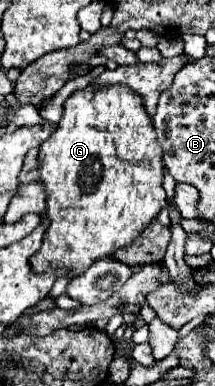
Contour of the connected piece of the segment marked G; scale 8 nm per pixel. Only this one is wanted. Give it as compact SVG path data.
M108 86L108 88L100 88L100 90L76 90L66 102L64 102L64 114L60 118L60 122L54 126L52 136L40 144L40 154L38 154L38 182L44 184L46 190L46 216L48 216L48 226L44 232L44 240L40 250L30 258L30 268L36 274L48 272L48 268L54 270L64 270L70 278L76 278L80 274L84 274L90 264L94 260L102 260L102 258L110 258L116 250L126 248L128 244L132 244L136 238L140 238L140 232L144 232L144 228L152 222L152 218L156 218L160 214L162 208L168 206L164 188L162 188L162 170L164 170L164 162L162 162L162 148L156 140L156 132L152 128L152 120L150 116L144 112L144 104L140 100L140 96L136 96L136 92L132 92L130 88L124 86Z

